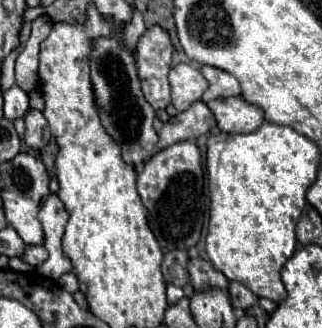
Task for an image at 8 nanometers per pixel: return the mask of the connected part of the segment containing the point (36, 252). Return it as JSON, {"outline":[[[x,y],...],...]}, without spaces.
{"outline":[[[26,246],[26,252],[22,256],[22,260],[30,266],[40,266],[46,258],[48,258],[48,252],[44,246]]]}

